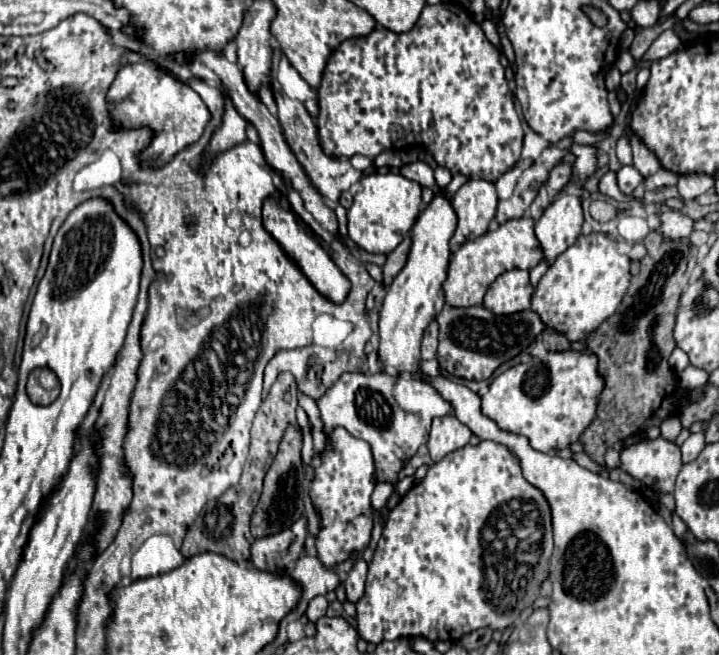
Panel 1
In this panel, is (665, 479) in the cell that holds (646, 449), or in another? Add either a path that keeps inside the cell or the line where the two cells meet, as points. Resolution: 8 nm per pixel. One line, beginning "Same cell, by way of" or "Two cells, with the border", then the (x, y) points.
Same cell, by way of (653, 462)

